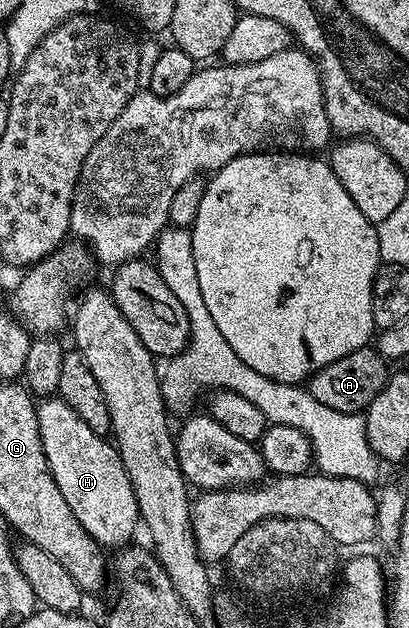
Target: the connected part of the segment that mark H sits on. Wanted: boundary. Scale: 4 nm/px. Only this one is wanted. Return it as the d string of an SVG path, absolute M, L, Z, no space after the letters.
M43 398L38 401L39 429L49 470L57 482L69 510L77 514L77 522L104 549L118 550L132 543L131 535L141 521L137 510L137 498L125 474L125 466L119 457L119 449L110 439L93 434L77 413L58 398Z

